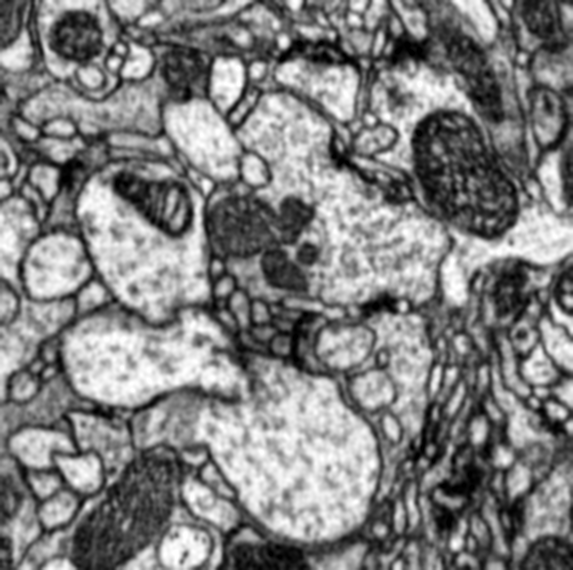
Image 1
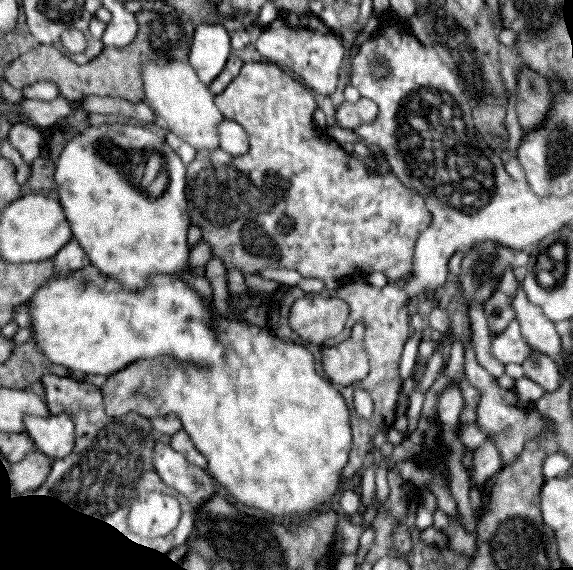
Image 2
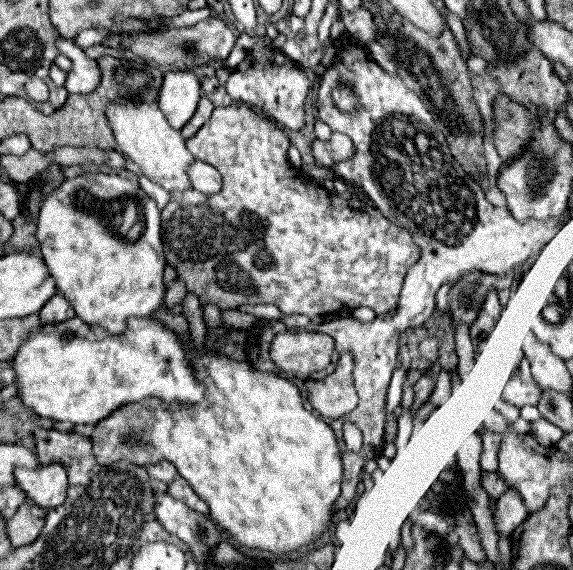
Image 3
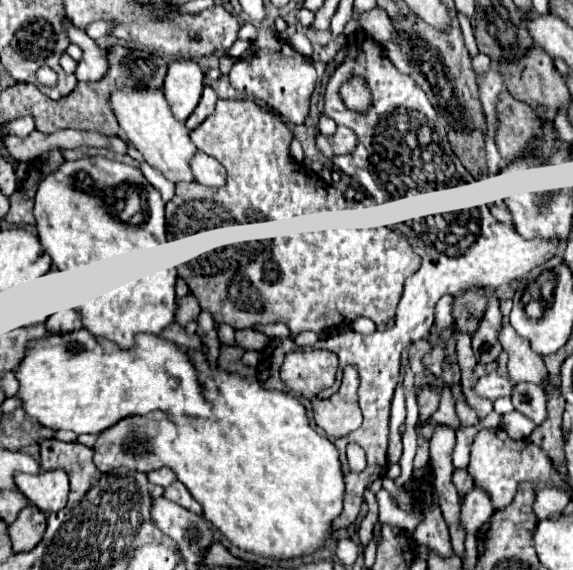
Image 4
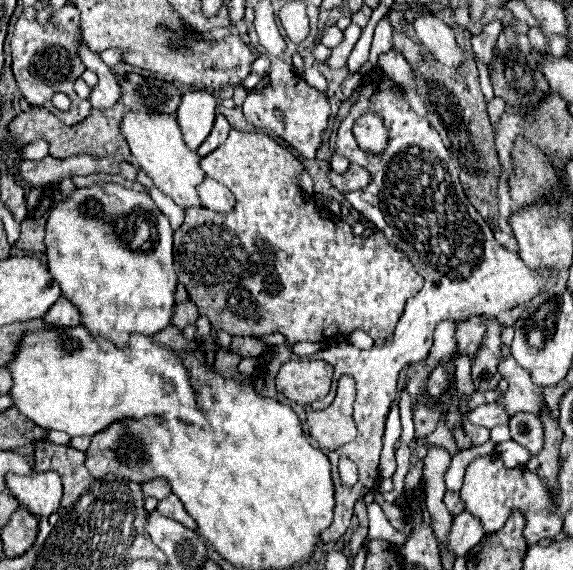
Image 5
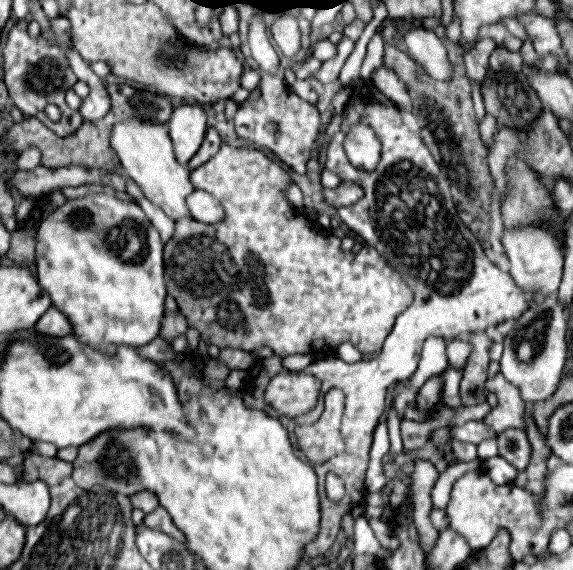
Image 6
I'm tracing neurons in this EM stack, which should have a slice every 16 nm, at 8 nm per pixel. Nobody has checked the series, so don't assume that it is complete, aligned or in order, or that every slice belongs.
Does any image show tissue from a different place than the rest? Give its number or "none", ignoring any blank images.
none

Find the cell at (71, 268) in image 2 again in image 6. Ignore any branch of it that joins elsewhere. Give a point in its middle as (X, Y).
(54, 324)

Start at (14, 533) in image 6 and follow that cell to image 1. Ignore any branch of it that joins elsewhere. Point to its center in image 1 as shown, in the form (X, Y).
(56, 513)

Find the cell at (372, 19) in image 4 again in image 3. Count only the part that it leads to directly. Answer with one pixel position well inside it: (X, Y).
(359, 24)

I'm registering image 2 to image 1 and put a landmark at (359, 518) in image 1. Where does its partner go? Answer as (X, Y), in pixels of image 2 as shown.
(329, 491)

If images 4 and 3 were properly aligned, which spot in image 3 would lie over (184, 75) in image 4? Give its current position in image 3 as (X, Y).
(179, 86)

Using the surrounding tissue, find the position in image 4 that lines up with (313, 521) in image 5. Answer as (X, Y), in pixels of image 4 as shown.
(322, 507)

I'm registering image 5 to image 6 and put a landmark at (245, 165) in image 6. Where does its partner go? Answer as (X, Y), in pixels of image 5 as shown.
(254, 152)

